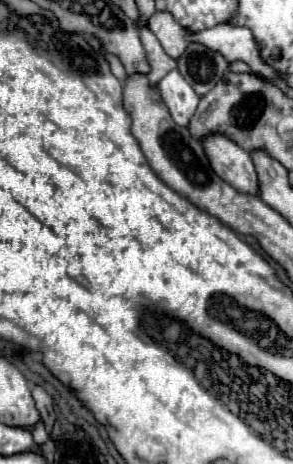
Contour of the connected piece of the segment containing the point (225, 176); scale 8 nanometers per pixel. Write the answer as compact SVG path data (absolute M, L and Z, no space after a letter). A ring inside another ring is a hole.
M209 133L207 137L203 137L201 143L211 169L223 181L227 181L241 193L253 193L253 195L259 193L257 173L245 149L235 145L235 141L231 141L223 133Z

